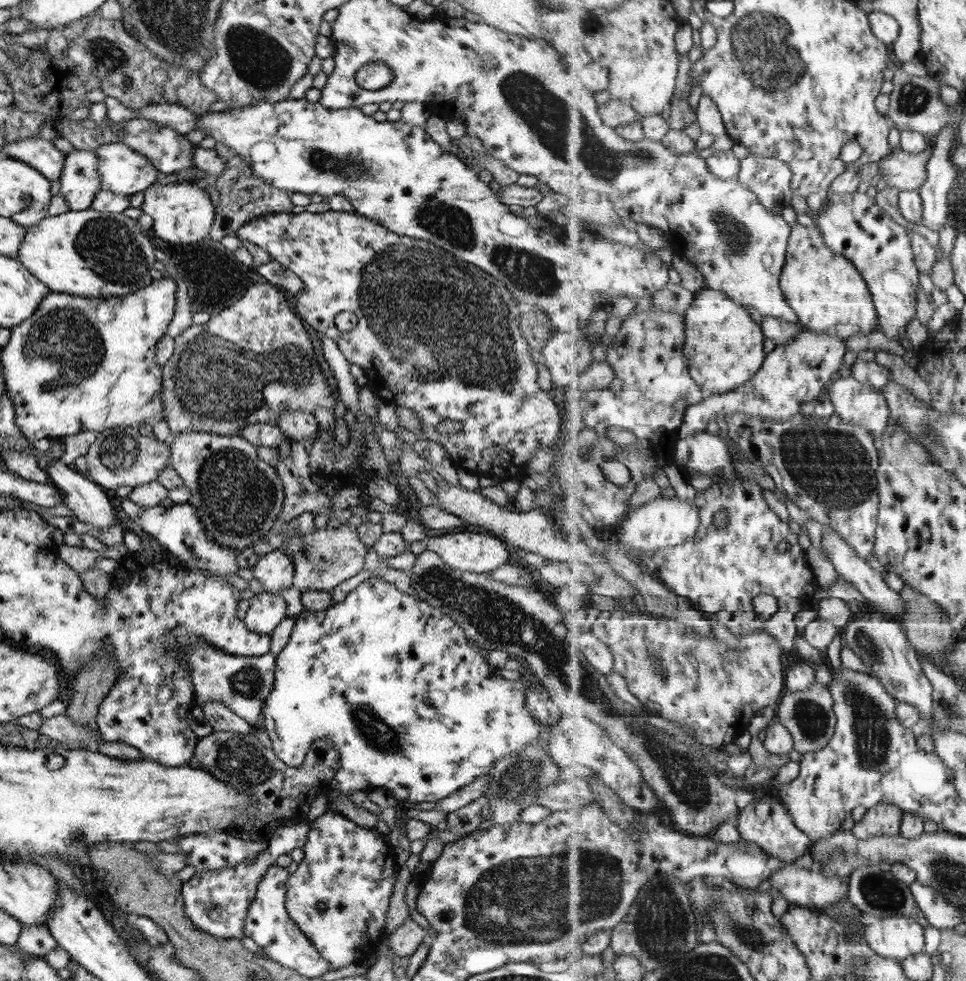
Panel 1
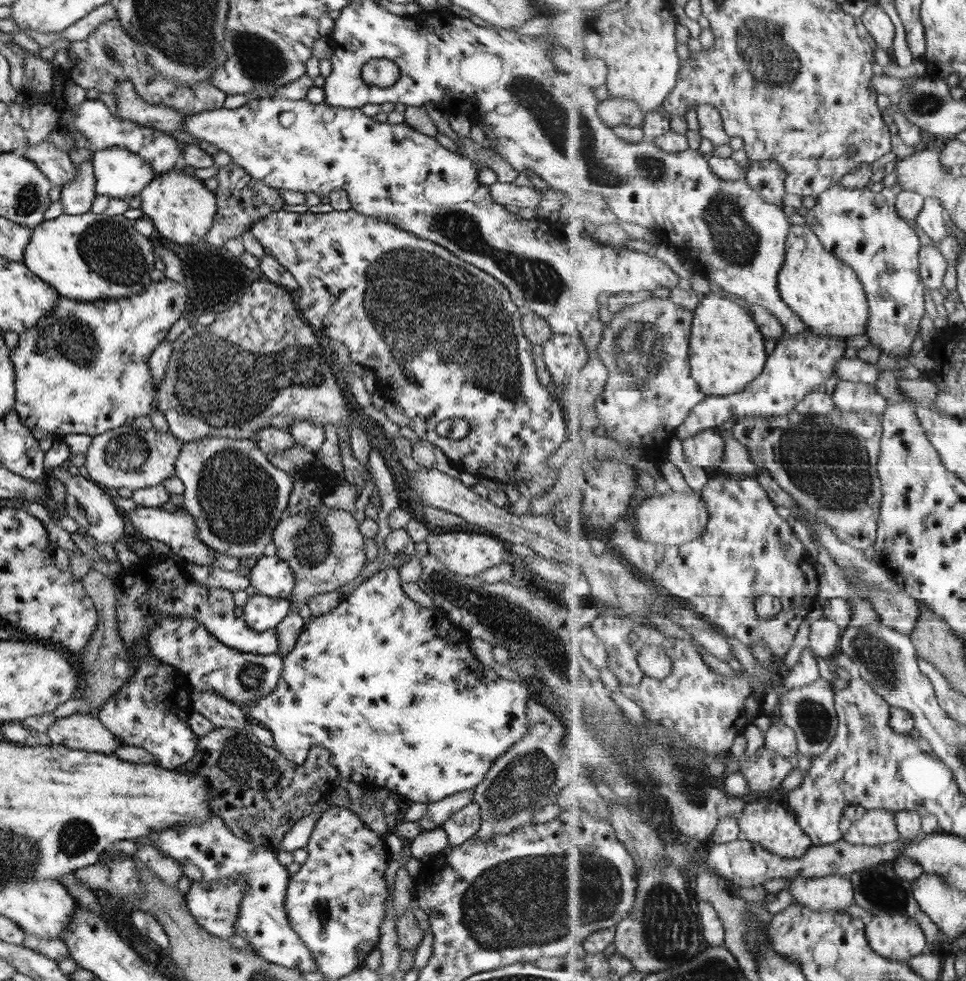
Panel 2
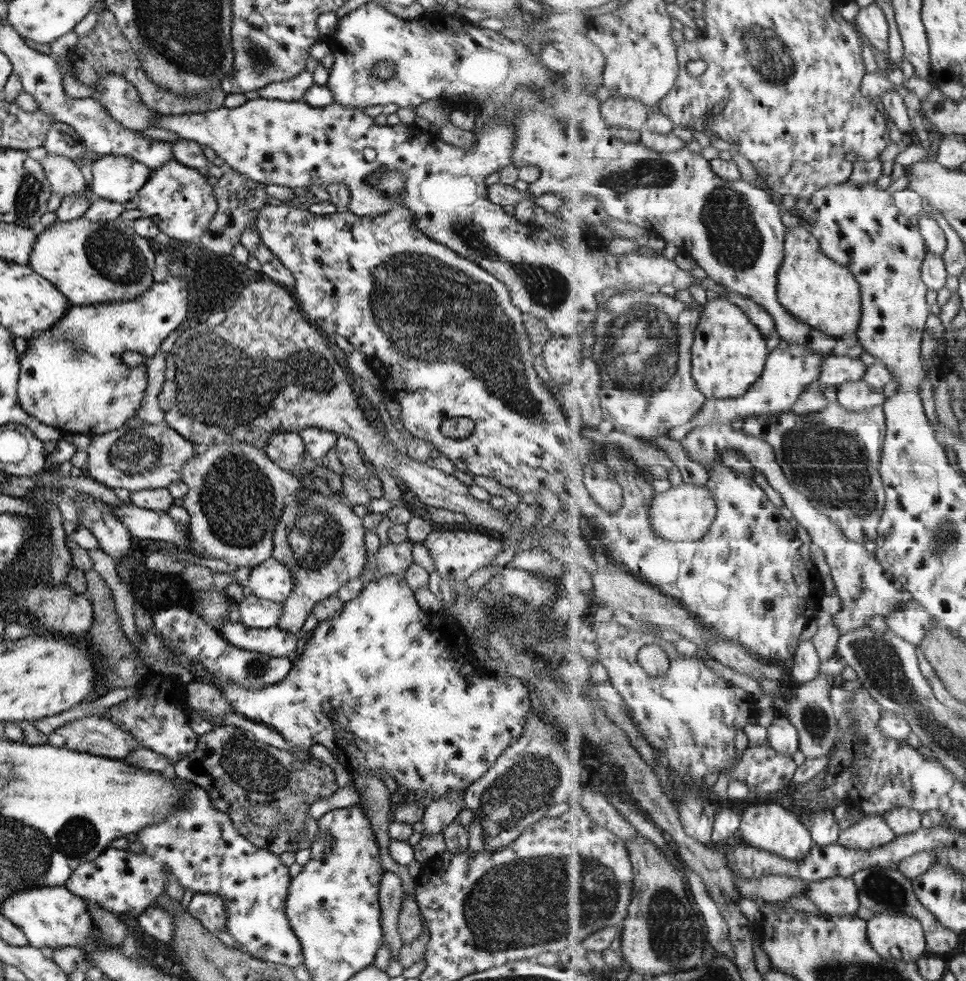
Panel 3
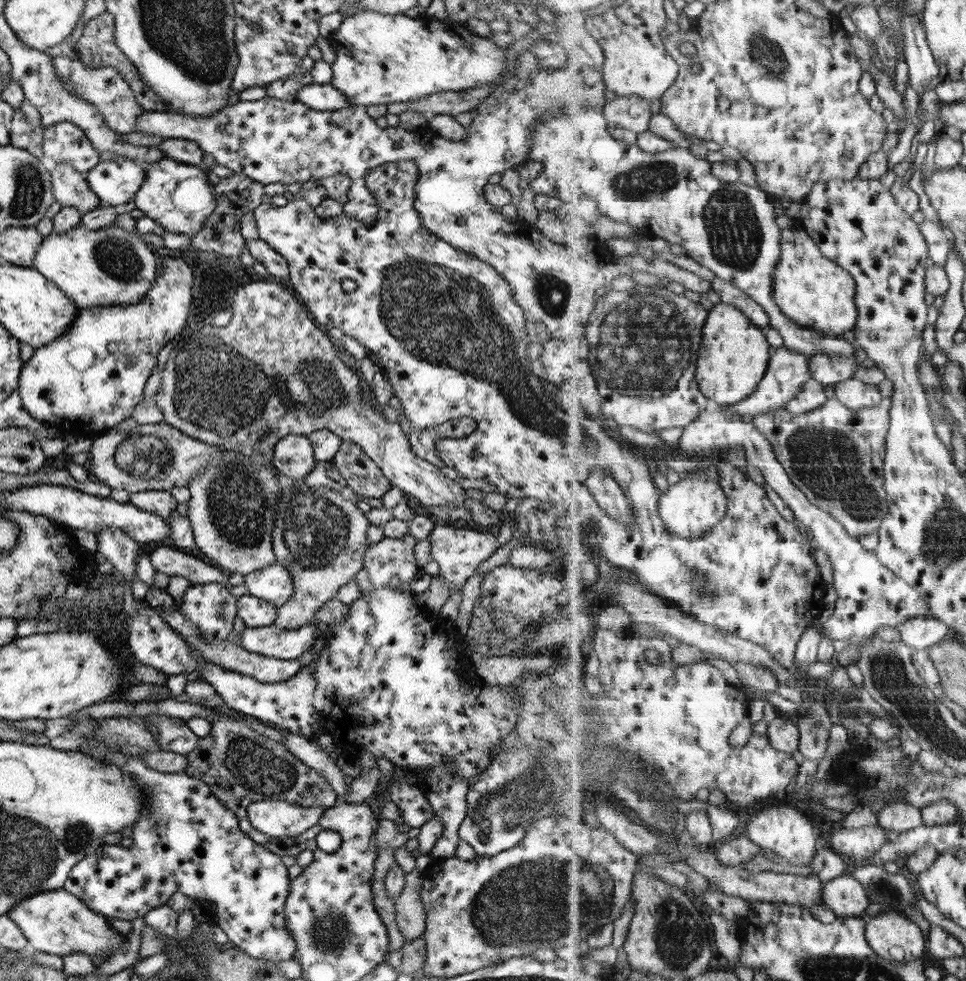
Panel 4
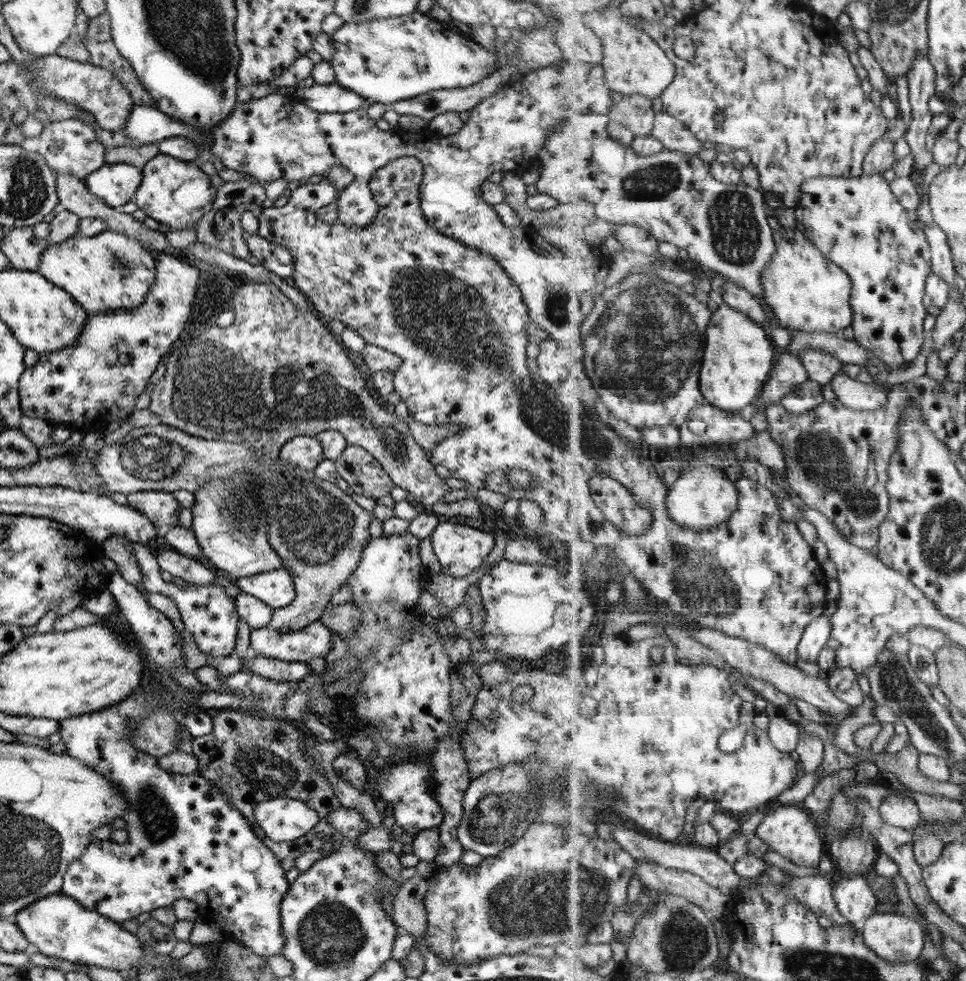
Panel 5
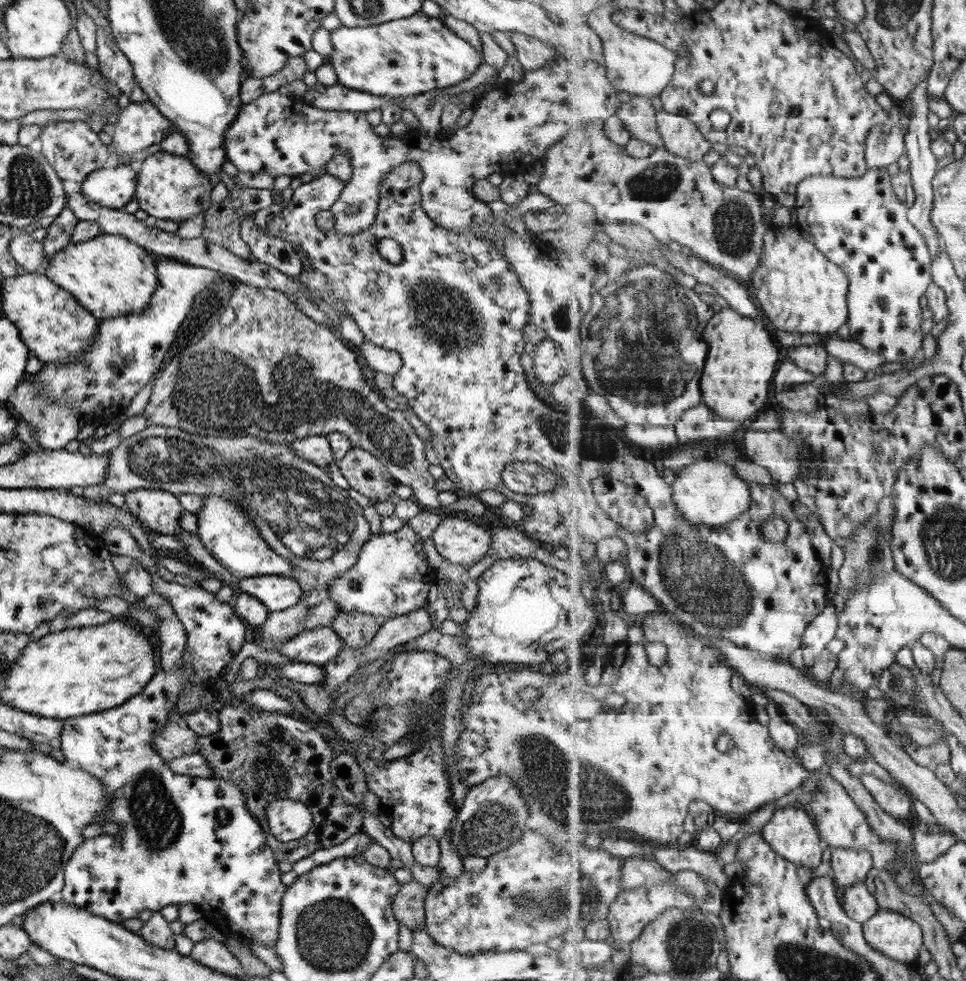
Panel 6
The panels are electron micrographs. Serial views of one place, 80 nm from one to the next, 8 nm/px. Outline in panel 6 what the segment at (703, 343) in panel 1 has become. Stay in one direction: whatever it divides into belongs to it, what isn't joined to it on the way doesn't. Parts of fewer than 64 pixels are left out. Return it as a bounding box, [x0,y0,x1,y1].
[700,307,779,422]

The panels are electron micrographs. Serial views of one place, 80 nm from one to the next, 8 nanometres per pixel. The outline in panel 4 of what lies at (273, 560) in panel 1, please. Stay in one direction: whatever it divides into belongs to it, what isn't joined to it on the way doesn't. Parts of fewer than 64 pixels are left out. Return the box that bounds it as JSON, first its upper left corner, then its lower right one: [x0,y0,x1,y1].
[241,562,292,608]

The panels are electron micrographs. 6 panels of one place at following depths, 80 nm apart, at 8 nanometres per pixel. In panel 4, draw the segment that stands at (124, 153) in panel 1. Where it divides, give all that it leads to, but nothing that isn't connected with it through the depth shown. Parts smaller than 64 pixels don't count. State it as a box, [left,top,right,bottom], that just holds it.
[85,157,144,207]

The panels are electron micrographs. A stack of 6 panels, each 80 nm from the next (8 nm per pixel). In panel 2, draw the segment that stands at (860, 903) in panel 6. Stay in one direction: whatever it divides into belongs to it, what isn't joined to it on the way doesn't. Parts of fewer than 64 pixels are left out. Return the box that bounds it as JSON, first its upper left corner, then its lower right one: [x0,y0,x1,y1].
[789,876,856,913]

